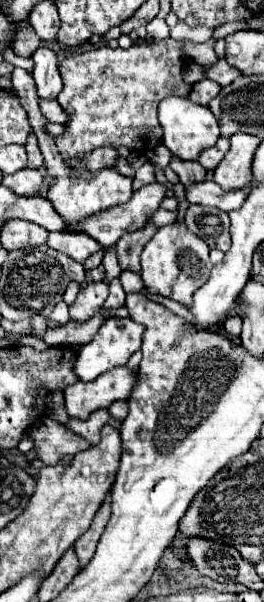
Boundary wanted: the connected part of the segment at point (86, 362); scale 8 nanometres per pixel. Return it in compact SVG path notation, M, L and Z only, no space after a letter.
M119 317L107 319L99 327L95 337L87 345L81 347L81 353L77 355L77 363L75 363L77 379L81 379L81 381L95 381L95 377L99 377L101 373L105 373L109 369L115 369L119 365L125 365L129 361L129 357L141 347L143 331L145 331L145 327L135 323L129 317L125 317L125 319L119 319Z

